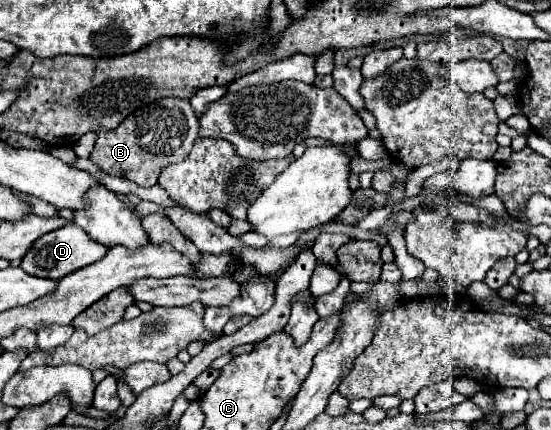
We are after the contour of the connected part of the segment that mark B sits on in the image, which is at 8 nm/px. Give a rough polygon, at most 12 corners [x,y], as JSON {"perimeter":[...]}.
{"perimeter":[[163,97],[99,129],[89,159],[153,187],[199,137],[187,99]]}

